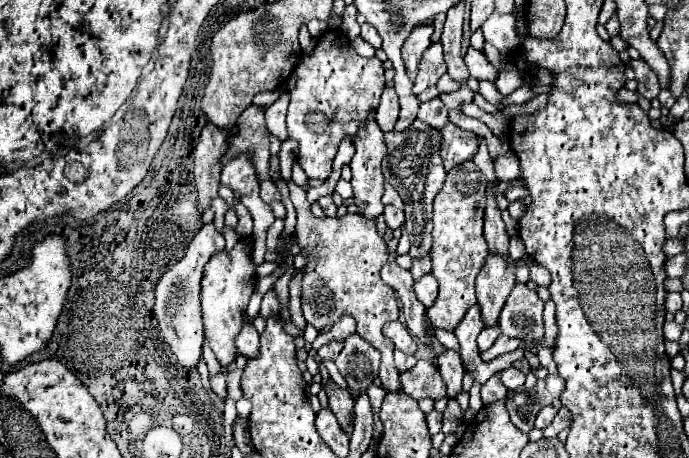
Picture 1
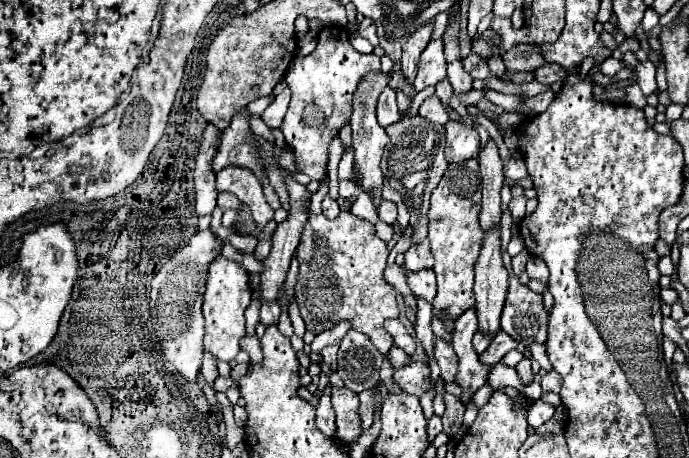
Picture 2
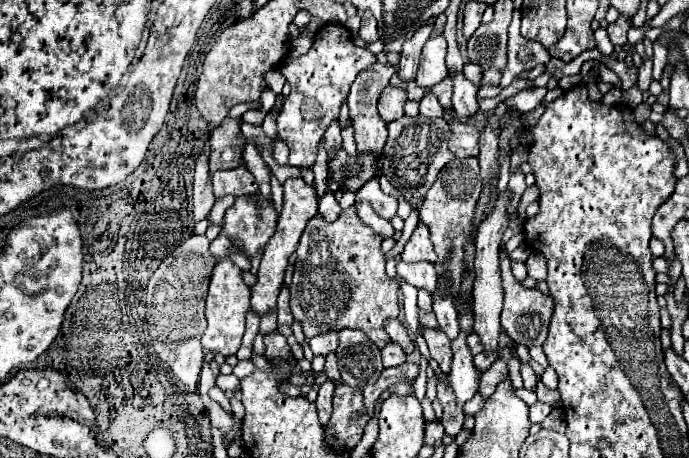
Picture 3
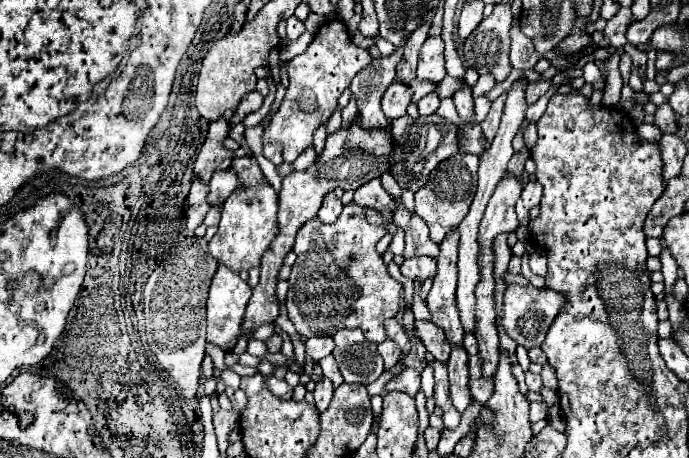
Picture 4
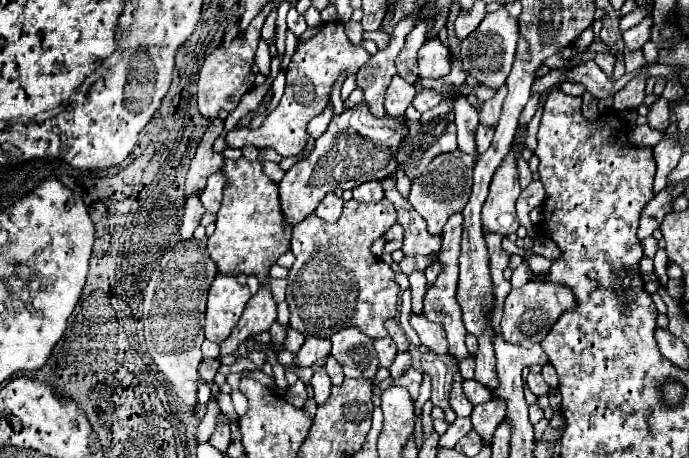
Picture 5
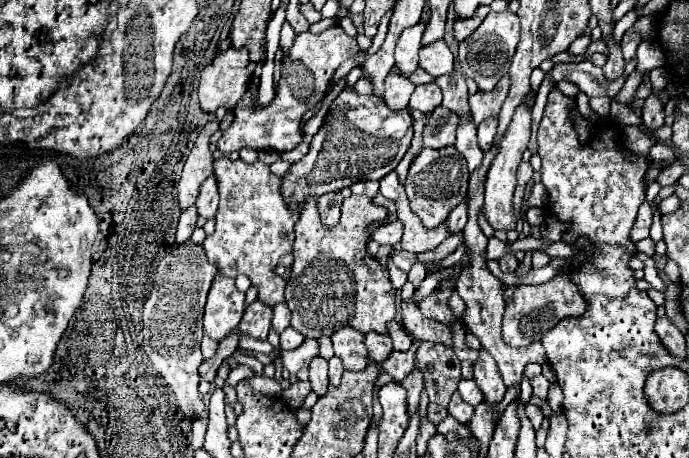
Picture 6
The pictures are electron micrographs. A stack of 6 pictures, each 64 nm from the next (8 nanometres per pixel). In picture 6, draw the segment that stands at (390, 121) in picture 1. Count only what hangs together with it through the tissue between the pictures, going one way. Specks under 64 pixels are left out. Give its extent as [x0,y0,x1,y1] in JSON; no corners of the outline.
[384,74,414,110]

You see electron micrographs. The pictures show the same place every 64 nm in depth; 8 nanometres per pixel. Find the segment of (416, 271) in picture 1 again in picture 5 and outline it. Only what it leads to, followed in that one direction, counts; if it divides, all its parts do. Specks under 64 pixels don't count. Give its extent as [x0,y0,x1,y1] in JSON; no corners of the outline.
[382,178,442,256]

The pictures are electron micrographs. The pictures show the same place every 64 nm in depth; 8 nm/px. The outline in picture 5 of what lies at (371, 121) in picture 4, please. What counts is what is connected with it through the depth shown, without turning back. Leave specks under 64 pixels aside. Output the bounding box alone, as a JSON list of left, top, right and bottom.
[358,12,418,116]

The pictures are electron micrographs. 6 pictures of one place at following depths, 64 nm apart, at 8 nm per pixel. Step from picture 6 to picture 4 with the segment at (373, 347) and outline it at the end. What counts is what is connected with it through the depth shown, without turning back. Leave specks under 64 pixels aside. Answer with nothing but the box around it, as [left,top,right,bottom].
[378,340,402,370]

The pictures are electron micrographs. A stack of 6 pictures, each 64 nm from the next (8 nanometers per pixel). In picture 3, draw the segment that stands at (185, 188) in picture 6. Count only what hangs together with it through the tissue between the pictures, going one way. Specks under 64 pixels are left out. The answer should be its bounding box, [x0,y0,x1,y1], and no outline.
[208,118,242,174]

